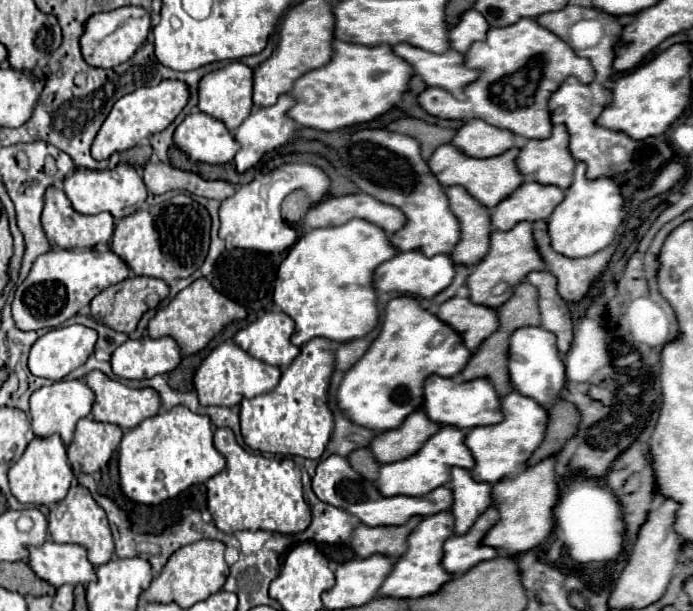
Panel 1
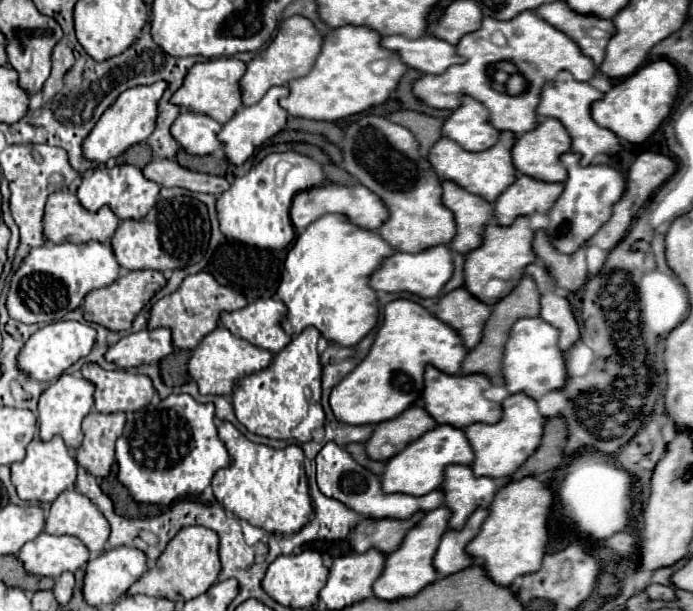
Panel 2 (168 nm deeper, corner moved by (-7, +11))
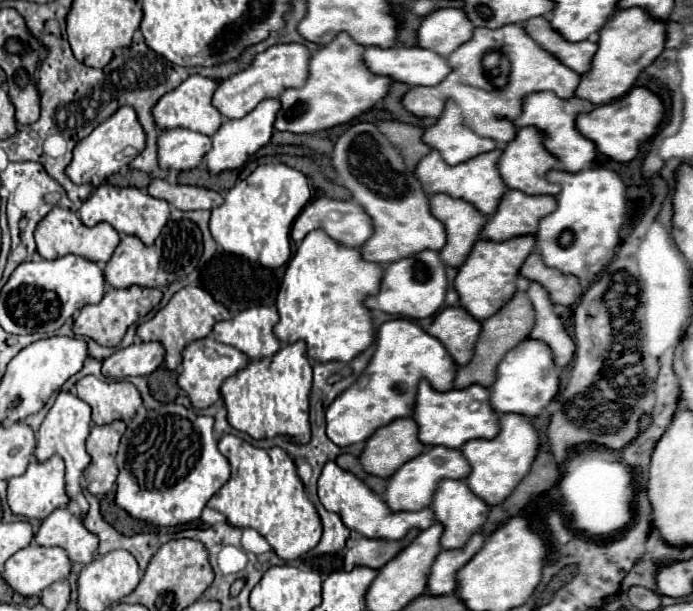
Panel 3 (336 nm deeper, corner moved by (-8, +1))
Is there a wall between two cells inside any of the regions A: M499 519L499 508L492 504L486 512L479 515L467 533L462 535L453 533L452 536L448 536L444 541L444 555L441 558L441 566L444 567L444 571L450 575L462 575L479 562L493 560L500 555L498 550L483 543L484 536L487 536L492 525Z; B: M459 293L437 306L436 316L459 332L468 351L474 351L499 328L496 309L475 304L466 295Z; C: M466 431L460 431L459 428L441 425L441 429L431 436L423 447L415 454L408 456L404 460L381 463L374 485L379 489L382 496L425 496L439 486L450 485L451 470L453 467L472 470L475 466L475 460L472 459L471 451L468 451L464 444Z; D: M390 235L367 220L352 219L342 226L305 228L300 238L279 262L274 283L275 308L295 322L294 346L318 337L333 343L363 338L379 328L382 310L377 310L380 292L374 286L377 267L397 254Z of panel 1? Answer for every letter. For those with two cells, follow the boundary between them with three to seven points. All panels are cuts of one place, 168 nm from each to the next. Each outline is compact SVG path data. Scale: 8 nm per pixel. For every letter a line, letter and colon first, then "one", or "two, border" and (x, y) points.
A: one
B: one
C: one
D: one

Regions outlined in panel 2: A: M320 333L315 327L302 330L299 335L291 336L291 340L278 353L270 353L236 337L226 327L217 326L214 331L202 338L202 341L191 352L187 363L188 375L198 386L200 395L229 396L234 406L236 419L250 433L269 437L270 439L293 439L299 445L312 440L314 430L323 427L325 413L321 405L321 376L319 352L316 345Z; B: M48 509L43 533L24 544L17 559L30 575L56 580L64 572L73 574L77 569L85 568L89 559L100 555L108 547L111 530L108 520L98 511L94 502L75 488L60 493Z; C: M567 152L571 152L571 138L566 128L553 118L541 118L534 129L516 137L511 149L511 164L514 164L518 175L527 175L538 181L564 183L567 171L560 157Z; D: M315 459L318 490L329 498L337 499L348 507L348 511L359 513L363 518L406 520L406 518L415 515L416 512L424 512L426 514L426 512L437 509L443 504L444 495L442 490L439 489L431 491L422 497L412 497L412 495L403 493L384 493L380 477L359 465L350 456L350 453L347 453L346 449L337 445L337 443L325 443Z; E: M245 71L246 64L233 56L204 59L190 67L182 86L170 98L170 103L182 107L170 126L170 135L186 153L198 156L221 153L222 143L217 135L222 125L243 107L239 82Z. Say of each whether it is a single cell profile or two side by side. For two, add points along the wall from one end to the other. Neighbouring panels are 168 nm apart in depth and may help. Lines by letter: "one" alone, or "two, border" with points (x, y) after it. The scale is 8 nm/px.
A: two, border (273, 354), (267, 365), (238, 378), (234, 382), (230, 396)
B: two, border (43, 532), (72, 534), (87, 548), (91, 557)
C: one
D: one
E: two, border (182, 108), (185, 107), (194, 112), (208, 114), (221, 125)

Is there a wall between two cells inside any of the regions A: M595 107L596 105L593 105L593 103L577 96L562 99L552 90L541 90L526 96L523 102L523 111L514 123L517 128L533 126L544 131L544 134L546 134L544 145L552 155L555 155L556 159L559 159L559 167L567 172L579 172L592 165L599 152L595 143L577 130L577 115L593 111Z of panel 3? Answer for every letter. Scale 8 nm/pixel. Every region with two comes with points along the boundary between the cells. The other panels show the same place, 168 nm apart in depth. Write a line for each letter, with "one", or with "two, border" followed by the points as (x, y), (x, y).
A: one

